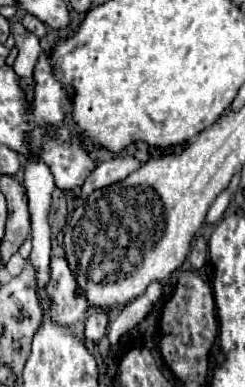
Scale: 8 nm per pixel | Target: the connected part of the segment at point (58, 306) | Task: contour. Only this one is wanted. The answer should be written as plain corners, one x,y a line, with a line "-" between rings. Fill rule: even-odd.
51,258
51,276
47,282
47,288
35,286
35,292
39,296
41,308
51,308
51,320
55,324
73,326
75,322
81,322
87,312
85,296
75,296
77,282
67,266
65,258
-
51,300
51,304
47,304

